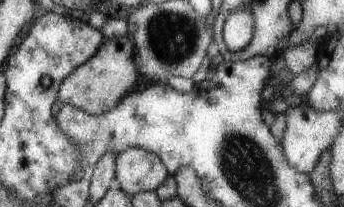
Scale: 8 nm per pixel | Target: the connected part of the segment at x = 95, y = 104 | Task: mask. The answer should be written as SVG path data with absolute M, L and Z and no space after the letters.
M128 36L104 38L96 52L59 84L56 106L66 103L91 115L99 115L110 110L124 95L140 84L133 52Z

